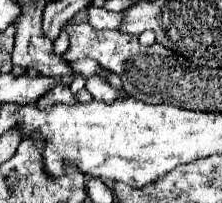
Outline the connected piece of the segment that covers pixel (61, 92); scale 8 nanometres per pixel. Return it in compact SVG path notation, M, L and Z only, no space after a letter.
M57 83L49 93L45 93L45 95L37 101L37 107L39 107L39 111L45 111L45 109L49 109L49 107L53 107L53 105L59 105L59 103L75 105L73 93L71 93L69 87L63 85L63 83Z

